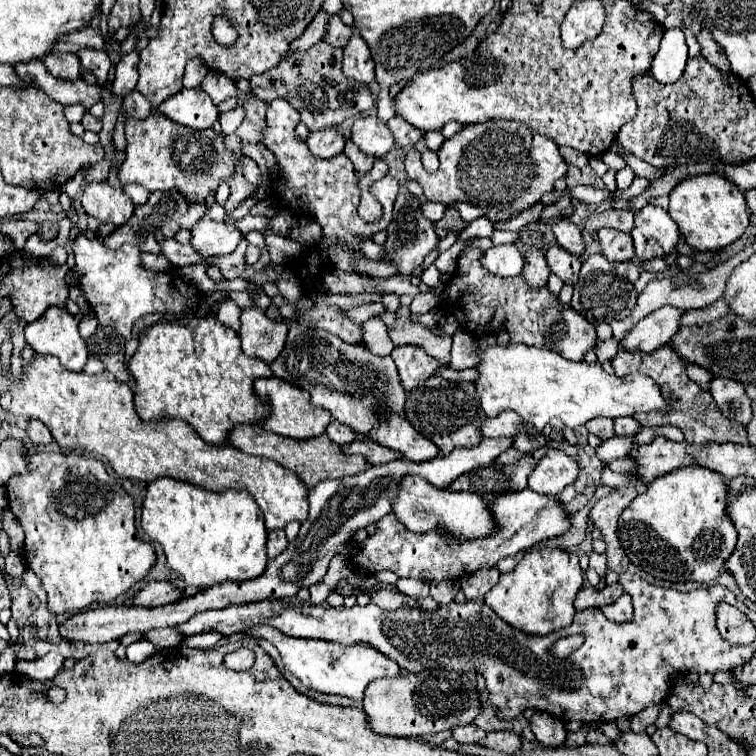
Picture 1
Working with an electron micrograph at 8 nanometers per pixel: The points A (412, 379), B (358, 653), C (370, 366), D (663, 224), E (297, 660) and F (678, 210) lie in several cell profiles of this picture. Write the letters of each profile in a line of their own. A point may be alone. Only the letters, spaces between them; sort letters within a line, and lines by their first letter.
A
B E
C
D
F

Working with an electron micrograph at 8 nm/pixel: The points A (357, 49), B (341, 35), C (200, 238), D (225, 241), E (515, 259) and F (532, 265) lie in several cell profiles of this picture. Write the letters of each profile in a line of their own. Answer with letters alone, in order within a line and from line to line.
A
B
C D
E
F

